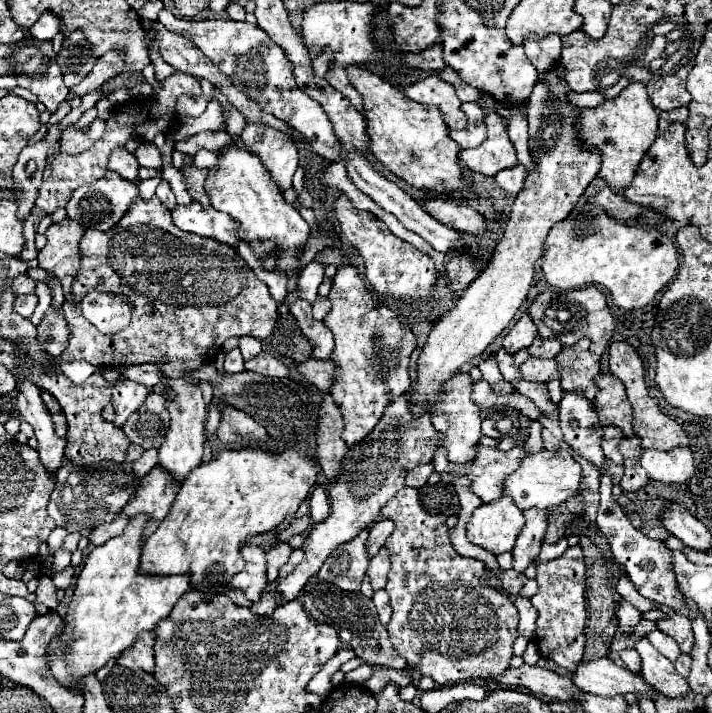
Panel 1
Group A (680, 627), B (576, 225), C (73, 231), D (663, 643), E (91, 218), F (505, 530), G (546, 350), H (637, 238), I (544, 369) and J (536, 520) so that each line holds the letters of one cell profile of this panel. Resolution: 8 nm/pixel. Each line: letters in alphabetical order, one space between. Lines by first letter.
A
B H
C
D
E
F
G
I
J

